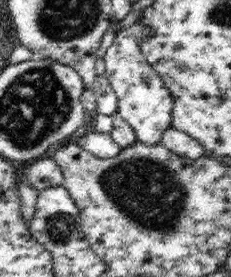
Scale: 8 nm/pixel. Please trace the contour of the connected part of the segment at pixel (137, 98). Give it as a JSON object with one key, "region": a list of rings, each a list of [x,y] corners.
{"region":[[[139,20],[134,27],[116,35],[116,39],[104,55],[106,77],[118,98],[117,114],[124,118],[135,132],[138,143],[153,146],[162,143],[164,133],[171,128],[172,94],[164,86],[156,71],[141,53],[138,42],[151,35],[151,31]]]}

